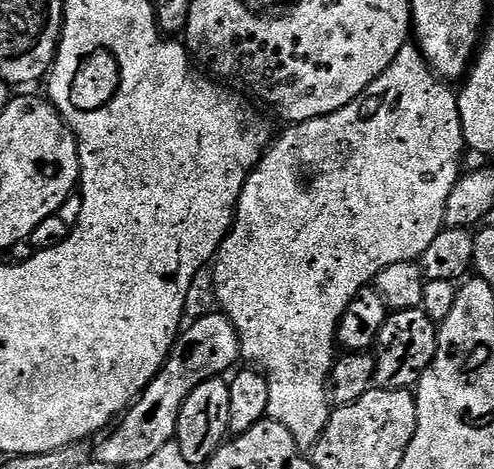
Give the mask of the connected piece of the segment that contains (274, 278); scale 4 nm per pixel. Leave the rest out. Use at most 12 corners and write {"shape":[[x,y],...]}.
{"shape":[[414,43],[293,124],[213,264],[314,449],[339,323],[445,225],[465,141]]}

